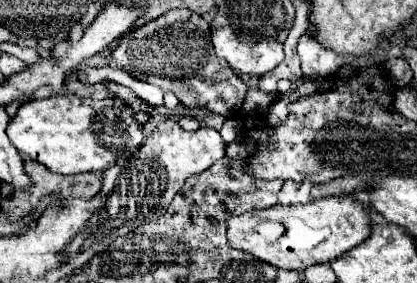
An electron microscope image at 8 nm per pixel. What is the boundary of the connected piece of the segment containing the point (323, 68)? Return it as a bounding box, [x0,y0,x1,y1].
[297,34,357,76]

